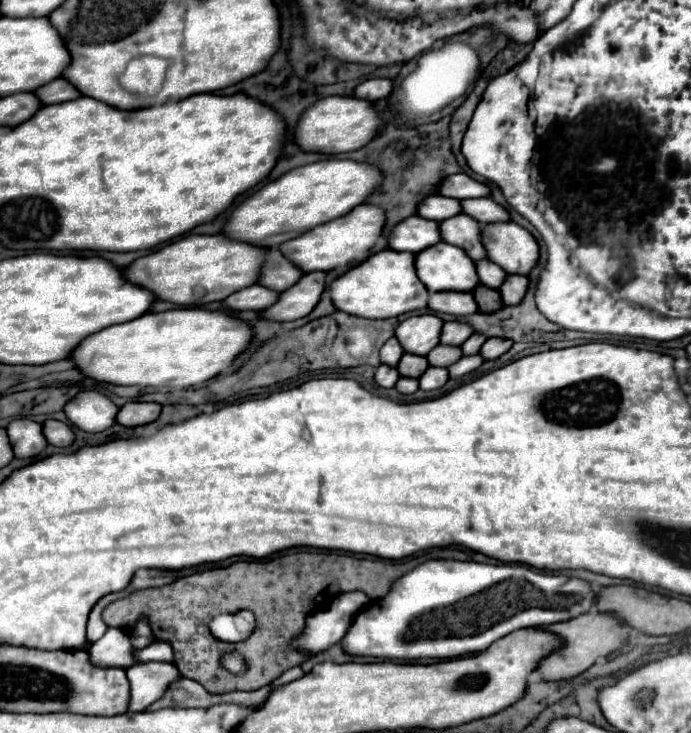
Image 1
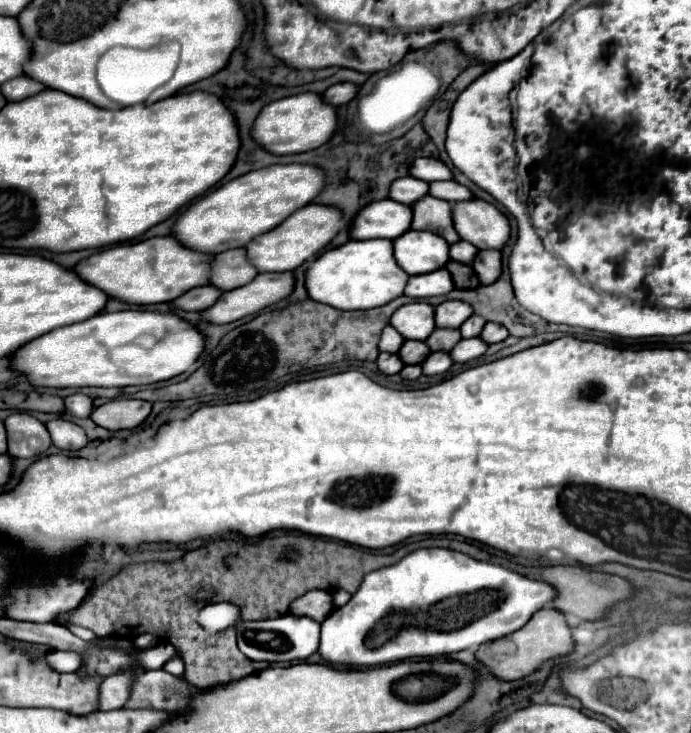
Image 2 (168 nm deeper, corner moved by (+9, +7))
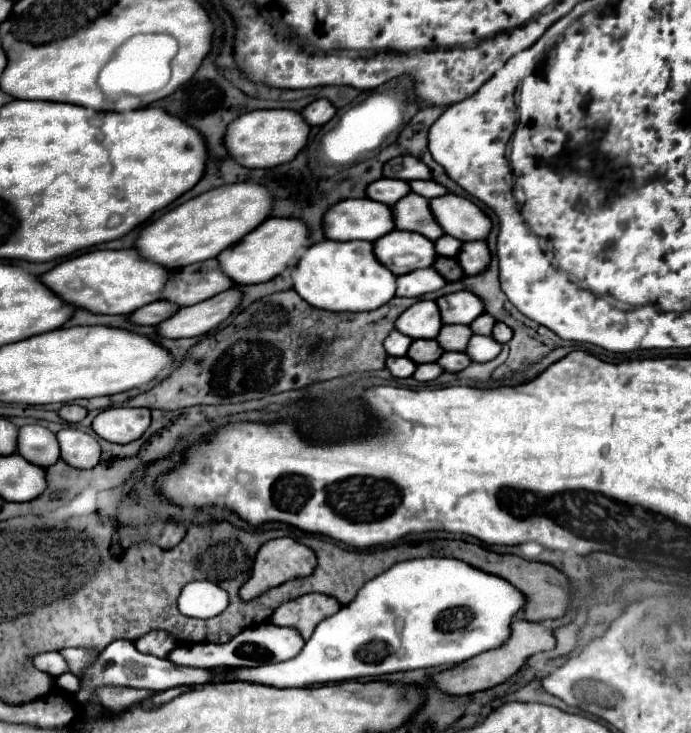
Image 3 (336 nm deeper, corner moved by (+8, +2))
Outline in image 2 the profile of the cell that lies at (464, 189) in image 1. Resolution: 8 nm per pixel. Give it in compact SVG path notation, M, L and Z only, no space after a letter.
M422 158L414 160L414 168L410 168L410 174L424 182L440 182L440 180L454 180L452 170L436 158Z

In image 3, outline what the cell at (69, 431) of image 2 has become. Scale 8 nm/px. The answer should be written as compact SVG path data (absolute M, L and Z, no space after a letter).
M63 429L57 433L61 459L77 469L93 469L101 459L101 447L95 437L79 429Z

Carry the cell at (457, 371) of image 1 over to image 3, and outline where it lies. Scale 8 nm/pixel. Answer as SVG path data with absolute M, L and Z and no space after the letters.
M473 335L469 345L467 345L467 355L477 361L485 363L495 359L501 353L501 343L497 343L493 337L483 337L483 335Z

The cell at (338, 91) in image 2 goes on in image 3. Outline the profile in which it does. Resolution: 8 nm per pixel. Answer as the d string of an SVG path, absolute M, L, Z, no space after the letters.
M317 99L311 105L307 105L305 109L301 109L301 117L305 119L305 123L309 123L311 127L321 127L325 125L331 117L335 115L335 107L327 101L327 99Z

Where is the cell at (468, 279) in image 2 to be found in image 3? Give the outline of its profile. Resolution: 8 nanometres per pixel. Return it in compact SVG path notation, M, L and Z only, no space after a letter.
M437 257L435 263L433 263L433 267L447 281L459 281L459 277L463 277L463 269L459 269L459 263L453 257Z

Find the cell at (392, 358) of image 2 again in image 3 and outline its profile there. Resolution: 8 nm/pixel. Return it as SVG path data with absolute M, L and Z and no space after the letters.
M387 357L387 369L391 371L393 377L407 379L415 373L415 363L409 357Z

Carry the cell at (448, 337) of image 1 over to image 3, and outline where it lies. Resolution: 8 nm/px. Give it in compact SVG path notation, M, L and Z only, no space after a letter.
M471 291L447 293L437 299L437 305L441 309L443 323L447 325L453 325L453 323L471 325L471 321L475 321L475 317L479 317L485 311L483 301Z

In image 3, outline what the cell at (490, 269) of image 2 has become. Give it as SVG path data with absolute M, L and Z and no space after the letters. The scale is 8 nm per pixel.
M465 241L461 245L457 261L459 261L459 265L461 265L465 275L481 273L489 265L489 261L491 261L487 243L485 241Z

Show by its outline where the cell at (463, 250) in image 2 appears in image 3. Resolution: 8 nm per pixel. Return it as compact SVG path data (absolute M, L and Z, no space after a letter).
M443 235L435 241L435 251L443 257L455 257L455 253L459 253L459 245L461 245L461 241L457 241L455 237Z

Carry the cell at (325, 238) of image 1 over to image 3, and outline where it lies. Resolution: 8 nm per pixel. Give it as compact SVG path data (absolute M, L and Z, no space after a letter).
M269 217L261 225L257 225L251 233L247 233L239 243L221 251L215 261L219 269L233 279L237 285L255 285L265 283L277 277L285 267L295 267L299 255L309 245L309 229L303 221L291 217Z

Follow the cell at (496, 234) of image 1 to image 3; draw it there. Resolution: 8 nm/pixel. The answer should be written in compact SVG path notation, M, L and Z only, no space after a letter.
M447 193L429 199L429 207L441 229L459 241L483 241L491 231L487 215L465 197Z

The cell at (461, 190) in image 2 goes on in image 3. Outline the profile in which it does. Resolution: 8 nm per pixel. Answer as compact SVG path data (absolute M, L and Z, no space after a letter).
M429 179L429 181L409 181L409 187L411 187L413 193L423 195L423 197L427 197L427 199L441 197L441 195L447 193L447 189L445 189L443 185L435 183L435 181L431 181L431 179Z

